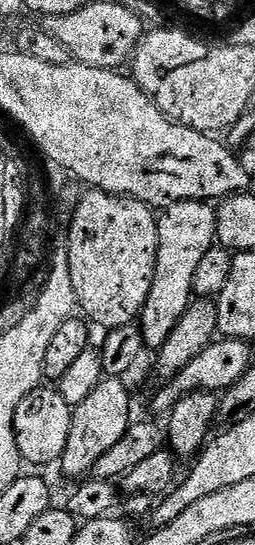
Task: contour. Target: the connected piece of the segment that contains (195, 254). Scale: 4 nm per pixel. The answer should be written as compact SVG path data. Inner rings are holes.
M177 200L168 203L158 217L159 249L153 282L149 296L137 317L137 327L148 349L157 350L168 337L173 326L185 314L188 304L193 299L191 291L193 273L197 270L197 262L201 260L205 250L216 243L215 208L210 203L200 200Z

